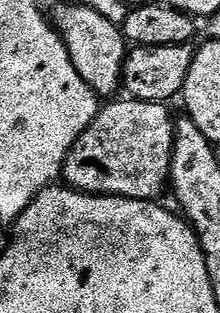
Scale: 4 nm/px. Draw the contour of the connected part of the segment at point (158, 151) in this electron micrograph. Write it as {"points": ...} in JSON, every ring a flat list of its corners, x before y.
{"points":[[121,99,122,101,114,101,111,105,103,104,98,110,96,119,84,131,66,156,66,165,62,168,62,177,65,184,74,189,81,190,82,193,91,195,109,195,112,197,131,197,132,199,140,199,141,201,157,202,162,192,167,192,168,182,170,179,170,164,172,163,172,155,174,154,174,122,175,118,170,117,170,113,166,110,165,104,157,101,136,101,133,99]]}

